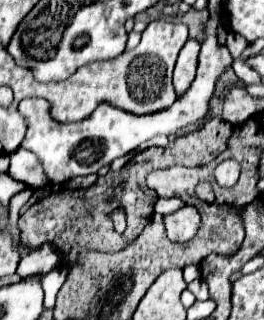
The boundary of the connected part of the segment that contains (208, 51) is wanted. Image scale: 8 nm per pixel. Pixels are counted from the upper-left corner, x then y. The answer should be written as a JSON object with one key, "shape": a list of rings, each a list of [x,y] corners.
{"shape":[[[209,24],[205,30],[203,44],[201,44],[197,76],[191,82],[187,96],[179,96],[169,108],[163,108],[153,114],[135,116],[127,110],[119,110],[117,106],[101,102],[93,110],[91,116],[87,116],[79,122],[57,122],[51,116],[51,104],[47,100],[25,98],[19,104],[19,114],[27,122],[27,134],[25,134],[25,140],[21,146],[27,150],[33,150],[33,154],[39,156],[49,184],[61,184],[75,176],[97,174],[101,168],[109,166],[115,158],[121,158],[121,156],[133,152],[145,140],[151,140],[155,136],[173,136],[181,128],[203,122],[209,112],[209,100],[215,94],[215,84],[217,84],[219,76],[227,68],[231,68],[233,62],[235,60],[229,54],[227,46],[221,46],[217,40],[217,26]]]}

